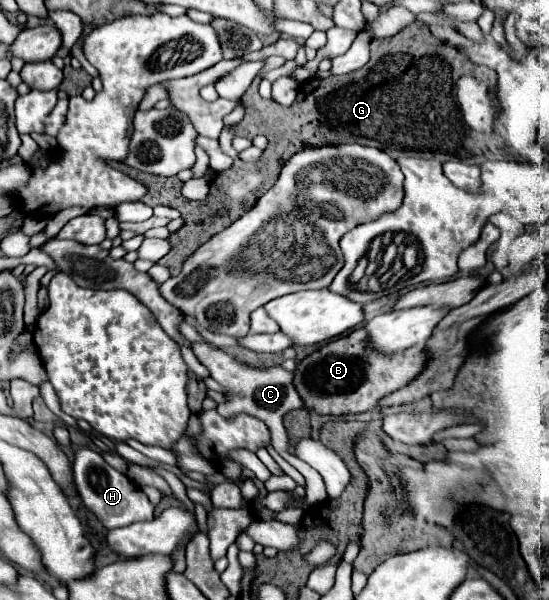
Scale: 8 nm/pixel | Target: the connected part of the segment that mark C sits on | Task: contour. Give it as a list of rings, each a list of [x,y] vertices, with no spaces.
[[[193,344],[193,352],[197,354],[197,358],[211,370],[211,378],[217,380],[221,386],[227,388],[227,394],[225,394],[226,402],[219,403],[217,411],[225,418],[229,419],[237,414],[251,414],[259,420],[263,420],[269,430],[271,430],[271,444],[273,448],[281,456],[293,464],[303,476],[305,476],[305,482],[307,482],[307,502],[309,504],[315,504],[315,502],[321,502],[327,498],[325,494],[325,484],[319,476],[317,470],[313,470],[311,466],[307,466],[303,460],[299,460],[297,456],[291,456],[287,454],[287,448],[289,448],[289,436],[287,436],[287,430],[283,426],[283,416],[289,412],[289,410],[297,410],[297,408],[305,408],[303,406],[303,400],[299,398],[297,390],[295,390],[295,384],[293,384],[293,378],[295,378],[295,372],[291,370],[285,370],[285,368],[251,368],[247,364],[241,364],[239,360],[235,360],[233,356],[229,356],[225,350],[219,350],[219,348],[213,348],[209,344]]]

